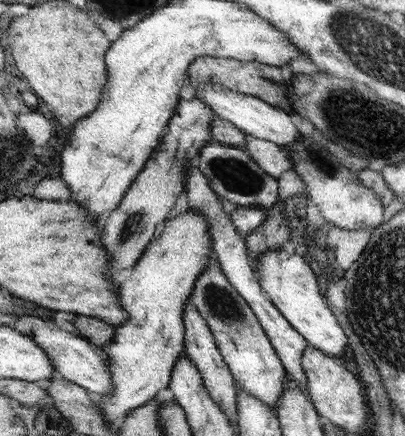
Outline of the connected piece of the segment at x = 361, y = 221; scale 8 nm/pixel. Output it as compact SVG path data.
M301 135L299 141L289 145L288 152L295 165L294 170L305 179L307 197L320 209L331 227L358 231L378 228L384 223L386 209L379 195L360 181L358 172L342 165L342 162L330 153L326 144L320 148L314 139Z

